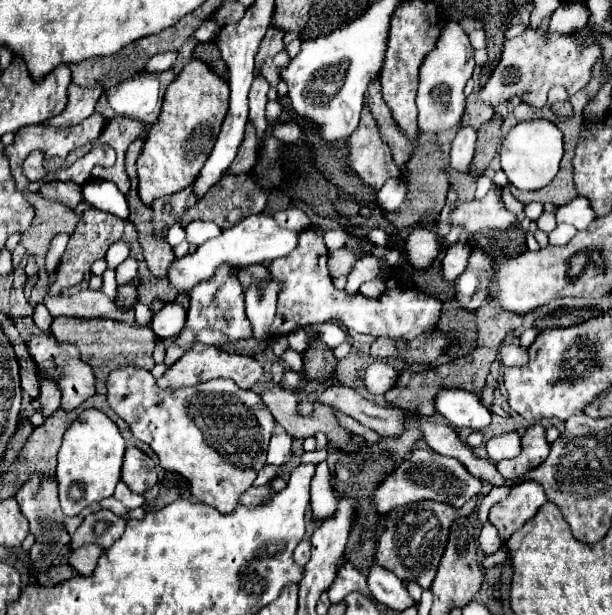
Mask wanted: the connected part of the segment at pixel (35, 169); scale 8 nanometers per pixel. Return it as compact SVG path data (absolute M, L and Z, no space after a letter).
M36 150L36 152L32 152L26 158L26 162L24 162L24 174L32 182L38 182L38 180L46 178L47 171L44 170L44 152Z

